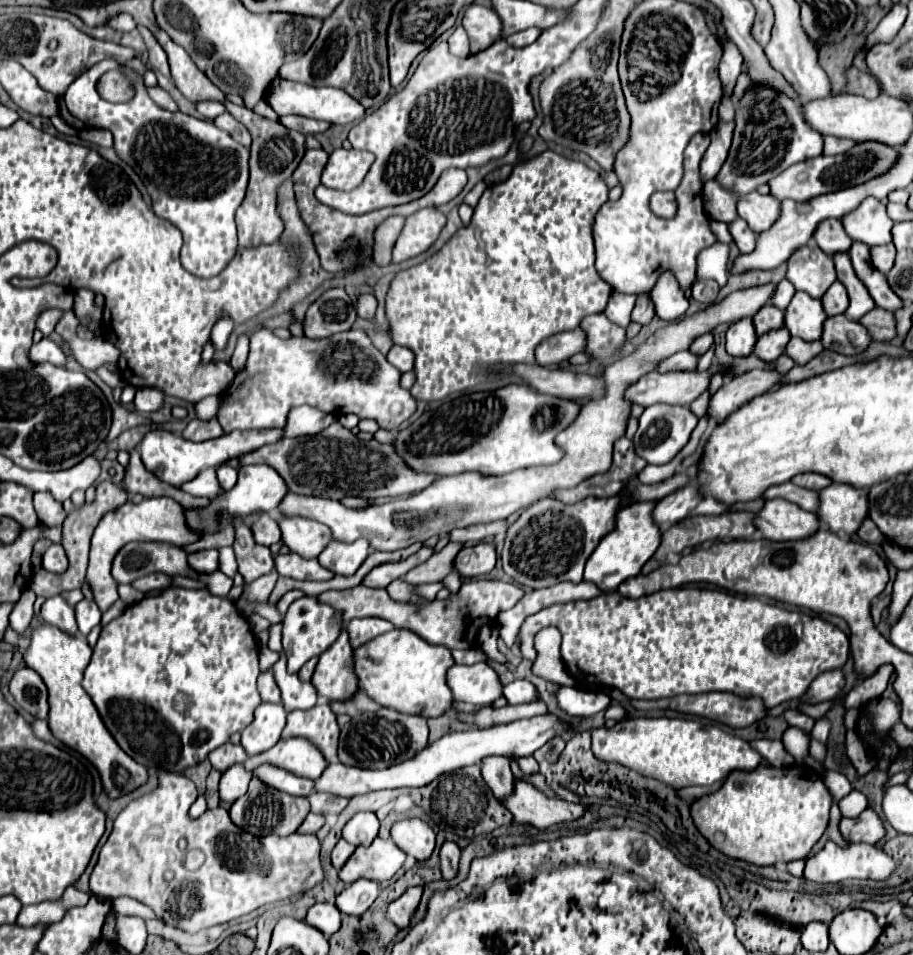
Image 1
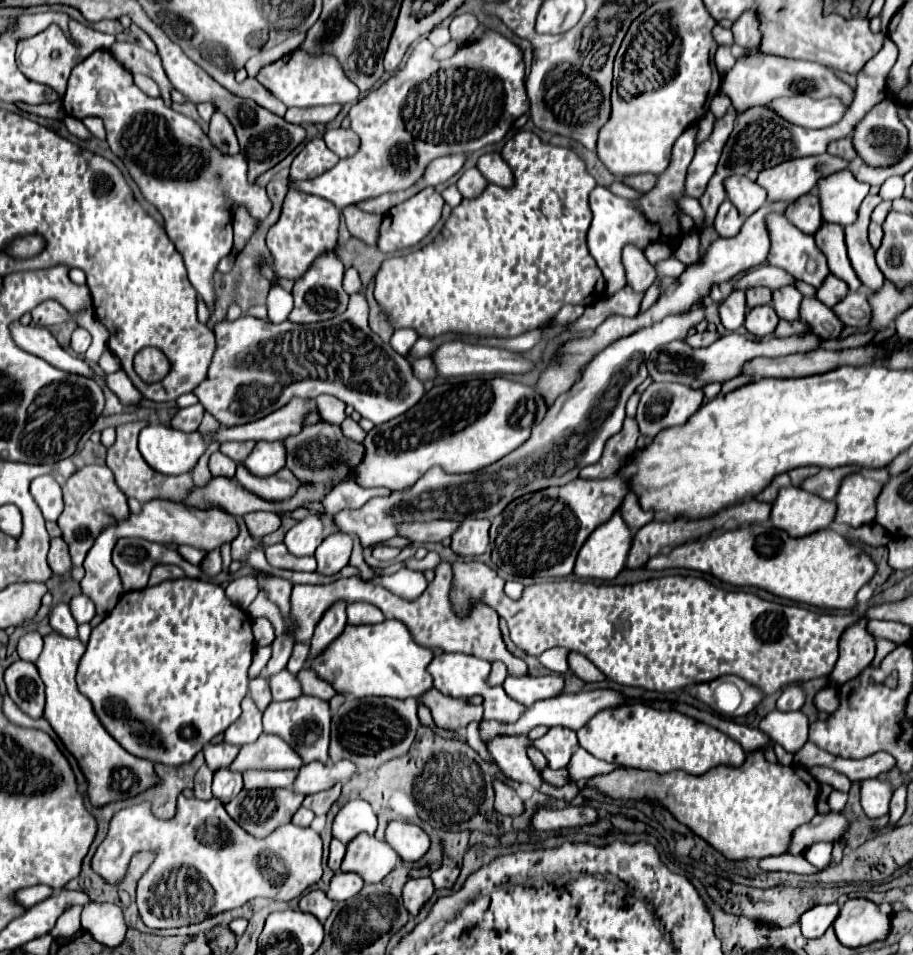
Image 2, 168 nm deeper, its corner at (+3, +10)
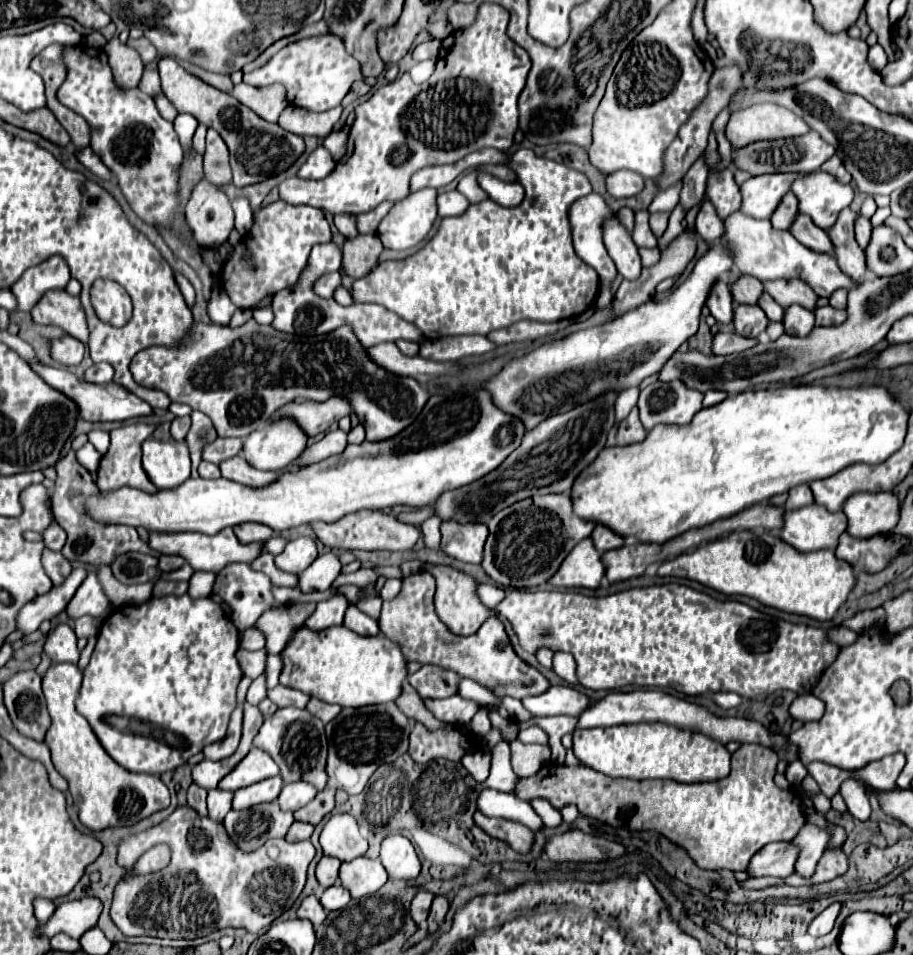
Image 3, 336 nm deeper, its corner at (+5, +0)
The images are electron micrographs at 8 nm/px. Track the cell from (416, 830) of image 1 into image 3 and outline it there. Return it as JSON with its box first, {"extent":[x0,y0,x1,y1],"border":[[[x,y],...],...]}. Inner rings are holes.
{"extent":[379,834,421,880],"border":[[[391,834],[381,842],[379,860],[383,862],[389,878],[397,880],[413,880],[421,870],[421,862],[413,844],[401,834]]]}

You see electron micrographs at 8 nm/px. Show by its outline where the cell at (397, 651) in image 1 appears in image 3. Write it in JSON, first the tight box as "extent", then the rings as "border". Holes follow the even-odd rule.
{"extent":[279,626,407,708],"border":[[[301,626],[301,630],[293,634],[293,642],[281,652],[281,658],[283,670],[279,684],[343,708],[393,702],[401,694],[401,684],[407,678],[407,662],[397,644],[389,642],[383,634],[357,636],[345,626],[319,630],[317,634]]]}

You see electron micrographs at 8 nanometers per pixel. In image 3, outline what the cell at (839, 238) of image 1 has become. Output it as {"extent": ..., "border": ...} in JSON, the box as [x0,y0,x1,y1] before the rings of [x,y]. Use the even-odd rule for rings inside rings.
{"extent":[771,192,797,230],"border":[[[789,192],[785,194],[785,198],[781,198],[781,206],[777,206],[777,212],[771,214],[771,224],[779,230],[789,230],[797,212],[797,198]]]}

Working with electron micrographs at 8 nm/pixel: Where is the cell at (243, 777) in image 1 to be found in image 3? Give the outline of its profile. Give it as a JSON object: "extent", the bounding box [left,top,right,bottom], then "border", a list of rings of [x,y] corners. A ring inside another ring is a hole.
{"extent":[207,790,233,822],"border":[[[209,790],[207,796],[207,810],[209,810],[209,818],[223,822],[223,818],[227,816],[227,812],[231,810],[231,800],[233,800],[233,792],[225,792],[225,790]]]}

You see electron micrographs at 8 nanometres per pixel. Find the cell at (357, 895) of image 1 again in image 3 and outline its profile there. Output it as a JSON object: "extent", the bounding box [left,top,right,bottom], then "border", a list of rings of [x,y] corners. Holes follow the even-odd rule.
{"extent":[321,884,351,910],"border":[[[333,884],[331,888],[327,888],[321,896],[321,904],[323,904],[325,910],[341,910],[349,904],[349,900],[351,900],[349,890],[345,890],[339,884]]]}

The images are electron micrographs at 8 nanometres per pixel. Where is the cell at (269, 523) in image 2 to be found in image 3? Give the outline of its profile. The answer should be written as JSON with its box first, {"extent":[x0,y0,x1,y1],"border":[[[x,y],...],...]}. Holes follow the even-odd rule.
{"extent":[233,522,273,544],"border":[[[247,522],[247,524],[239,524],[233,528],[235,536],[243,542],[243,544],[249,544],[249,542],[265,542],[271,538],[273,530],[265,524],[255,524],[255,522]]]}

